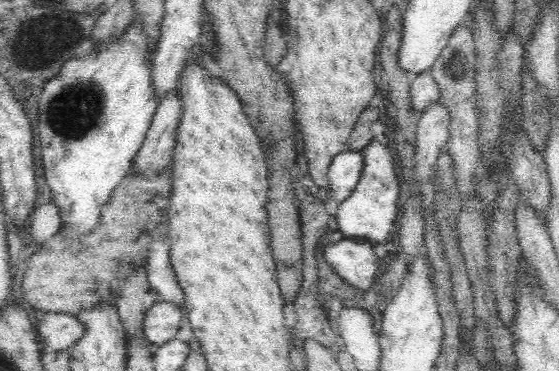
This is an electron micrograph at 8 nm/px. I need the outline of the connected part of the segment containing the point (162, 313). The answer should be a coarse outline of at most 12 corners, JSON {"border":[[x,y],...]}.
{"border":[[155,303],[144,316],[153,348],[175,338],[184,317],[173,303]]}

